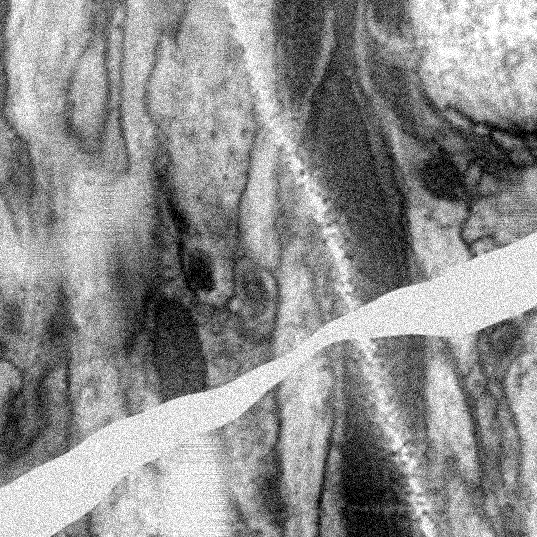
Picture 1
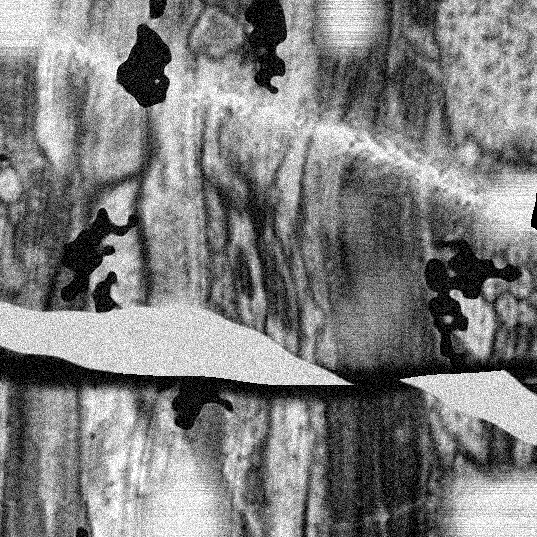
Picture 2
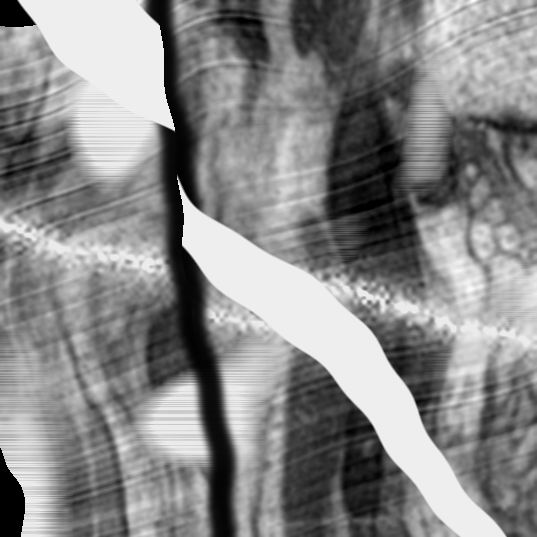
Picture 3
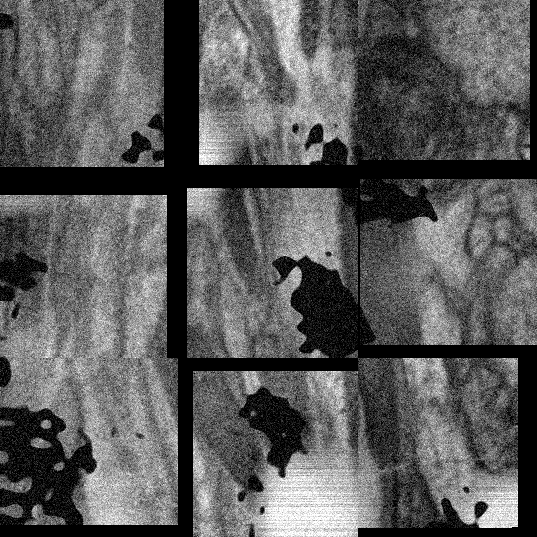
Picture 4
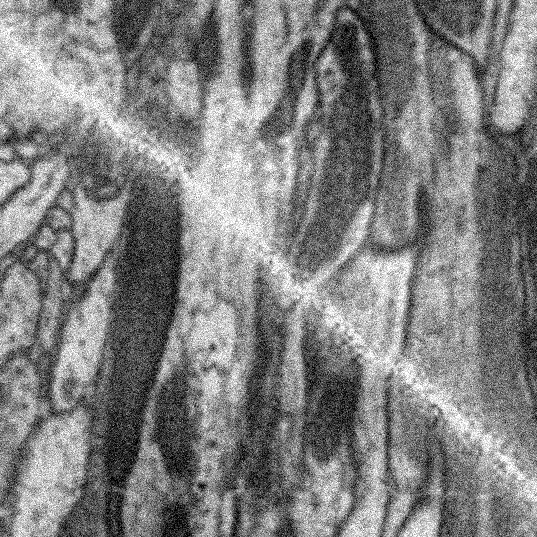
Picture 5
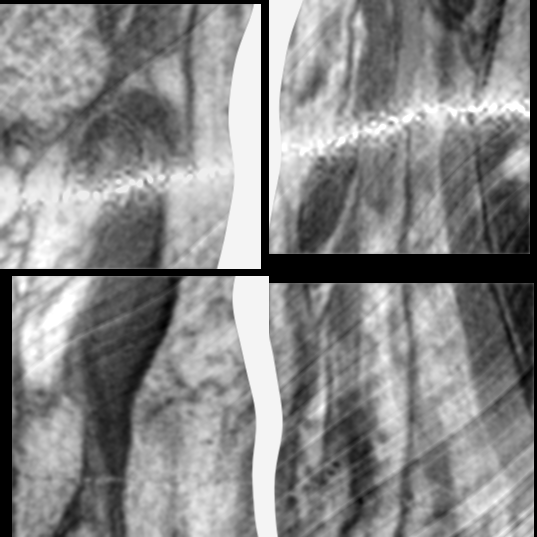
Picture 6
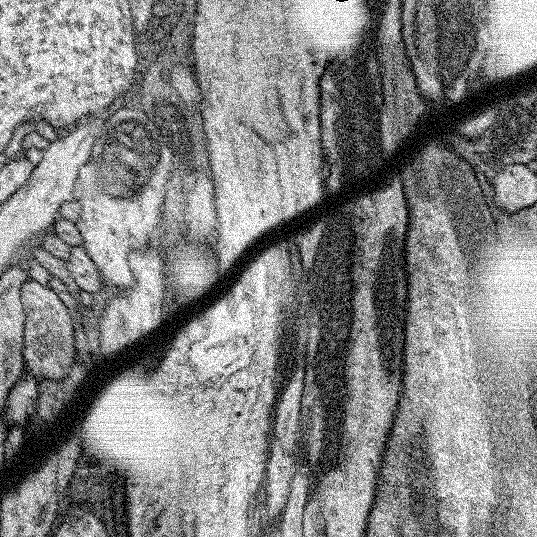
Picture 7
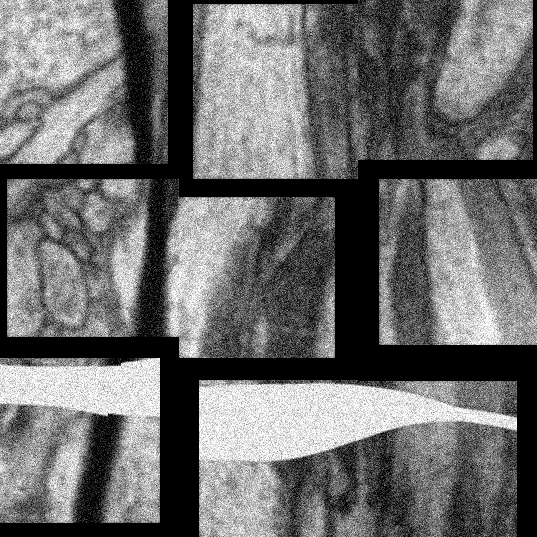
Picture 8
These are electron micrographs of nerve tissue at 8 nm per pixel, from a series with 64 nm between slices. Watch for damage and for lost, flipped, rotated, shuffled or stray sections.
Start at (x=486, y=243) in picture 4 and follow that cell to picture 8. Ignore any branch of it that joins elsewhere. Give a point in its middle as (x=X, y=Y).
(x=97, y=214)

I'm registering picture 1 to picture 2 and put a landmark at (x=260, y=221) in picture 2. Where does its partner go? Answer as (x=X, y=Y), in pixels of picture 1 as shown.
(x=224, y=237)

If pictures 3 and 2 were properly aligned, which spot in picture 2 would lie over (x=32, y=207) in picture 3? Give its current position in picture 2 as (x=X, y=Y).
(x=100, y=189)

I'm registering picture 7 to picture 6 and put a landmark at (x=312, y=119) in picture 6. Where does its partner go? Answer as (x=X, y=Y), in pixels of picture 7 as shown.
(x=288, y=162)

